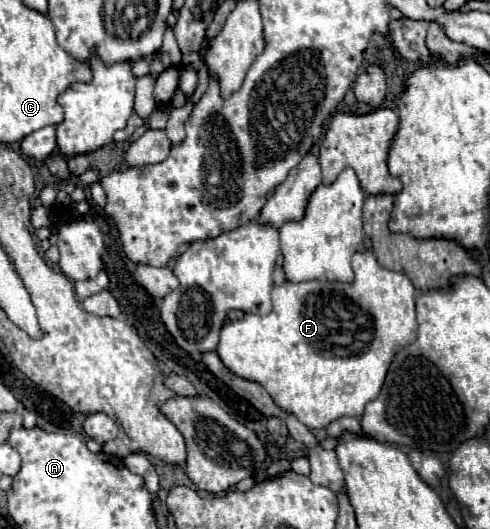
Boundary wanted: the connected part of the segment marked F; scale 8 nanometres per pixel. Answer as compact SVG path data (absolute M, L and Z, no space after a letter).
M372 251L356 253L352 259L354 283L324 281L286 281L272 289L272 311L268 315L244 315L240 321L226 323L220 333L218 355L222 363L238 377L260 383L272 401L296 415L308 429L324 429L332 421L350 415L362 417L366 403L378 397L394 355L416 339L414 285L404 273L388 271L378 265Z

